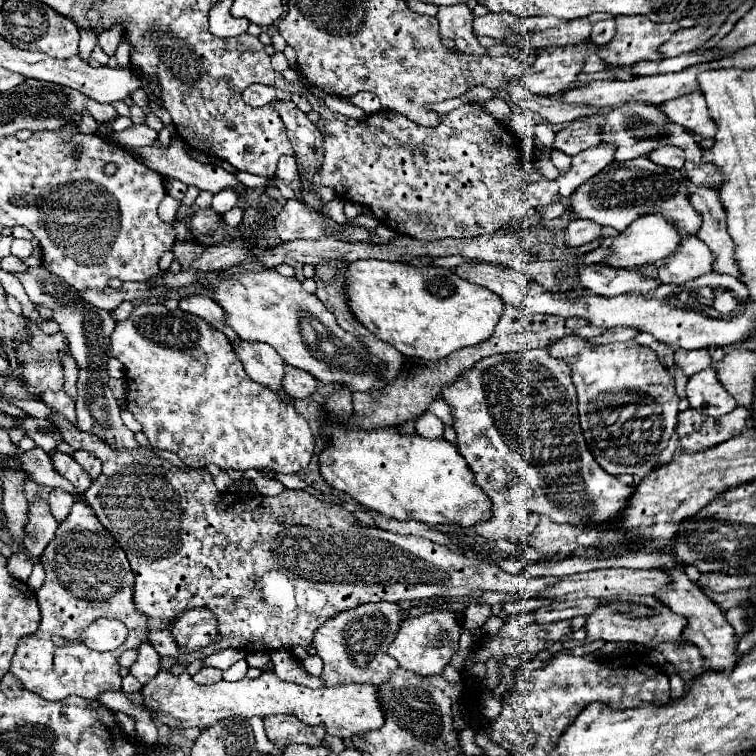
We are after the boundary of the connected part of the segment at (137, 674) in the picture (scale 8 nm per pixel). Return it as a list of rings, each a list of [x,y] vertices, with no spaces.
[[[151,643],[141,645],[141,647],[139,647],[139,657],[137,657],[137,661],[131,665],[131,675],[133,675],[139,683],[145,685],[149,679],[153,679],[153,677],[157,675],[157,671],[159,671],[159,659],[161,659],[161,657],[157,657],[157,651],[153,649]]]

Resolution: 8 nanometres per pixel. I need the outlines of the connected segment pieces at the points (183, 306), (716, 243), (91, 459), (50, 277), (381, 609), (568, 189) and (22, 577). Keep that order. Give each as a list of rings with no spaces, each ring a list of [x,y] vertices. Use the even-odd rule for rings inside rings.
[[[185,295],[179,299],[179,309],[203,317],[209,325],[213,325],[215,329],[225,333],[229,337],[229,341],[237,341],[237,333],[233,333],[233,329],[229,329],[229,325],[225,325],[225,319],[221,317],[221,307],[211,297],[207,297],[207,295]]]
[[[689,185],[689,199],[693,207],[701,213],[703,223],[697,237],[713,251],[713,271],[727,273],[731,277],[741,277],[739,265],[735,261],[735,243],[727,233],[725,209],[719,201],[719,193],[707,185],[695,187]]]
[[[75,451],[75,453],[73,453],[73,459],[89,473],[91,479],[95,479],[95,477],[101,473],[101,461],[99,461],[93,453],[87,453],[87,451]]]
[[[31,267],[25,273],[17,275],[19,281],[25,287],[25,293],[29,299],[45,307],[53,313],[57,313],[57,323],[61,333],[67,337],[69,353],[77,361],[79,367],[79,379],[77,379],[77,427],[99,435],[107,443],[113,443],[113,447],[119,449],[135,449],[139,443],[133,437],[133,431],[129,431],[121,417],[119,417],[119,405],[113,397],[113,391],[109,389],[109,371],[107,371],[107,361],[111,359],[111,333],[115,329],[115,321],[109,311],[97,309],[93,305],[87,305],[85,299],[77,289],[73,289],[69,283],[61,281],[61,277],[49,273],[45,267]]]
[[[365,603],[357,609],[349,609],[345,613],[339,613],[335,619],[325,621],[315,637],[313,645],[317,647],[317,655],[323,659],[323,679],[325,685],[341,685],[341,683],[369,683],[369,685],[383,685],[391,679],[393,671],[399,667],[399,663],[387,653],[387,647],[395,639],[395,633],[399,629],[399,607],[395,603]]]
[[[601,143],[599,147],[593,147],[589,151],[583,151],[573,157],[573,165],[569,171],[559,173],[557,185],[559,185],[559,195],[563,199],[569,199],[579,185],[595,177],[601,169],[605,169],[613,161],[613,147]]]
[[[13,553],[9,557],[9,573],[19,581],[27,581],[27,577],[31,575],[31,567],[33,567],[33,559],[25,553]]]

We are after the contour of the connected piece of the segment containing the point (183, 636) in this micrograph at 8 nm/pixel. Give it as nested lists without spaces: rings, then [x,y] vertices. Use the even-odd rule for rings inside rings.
[[[187,609],[169,623],[169,633],[173,635],[181,655],[189,655],[219,639],[217,617],[209,609]]]

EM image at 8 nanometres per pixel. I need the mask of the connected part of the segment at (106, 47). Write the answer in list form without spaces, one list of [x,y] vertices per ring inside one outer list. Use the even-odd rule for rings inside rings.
[[[115,23],[115,25],[107,27],[107,29],[99,35],[99,45],[103,47],[103,51],[105,51],[105,53],[113,55],[113,53],[115,53],[115,49],[117,49],[117,45],[119,45],[119,41],[121,41],[121,37],[123,37],[121,25],[119,25],[119,23]]]

